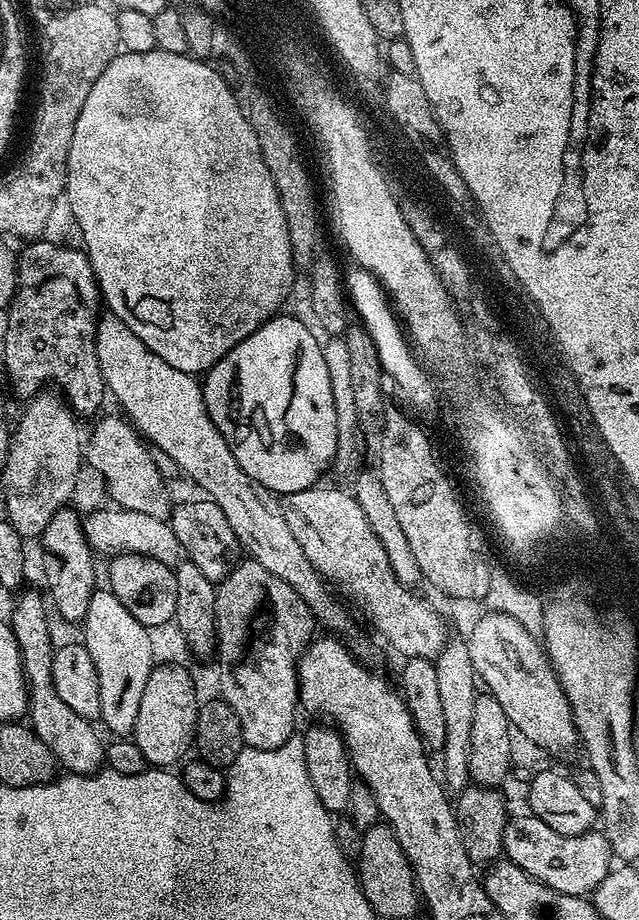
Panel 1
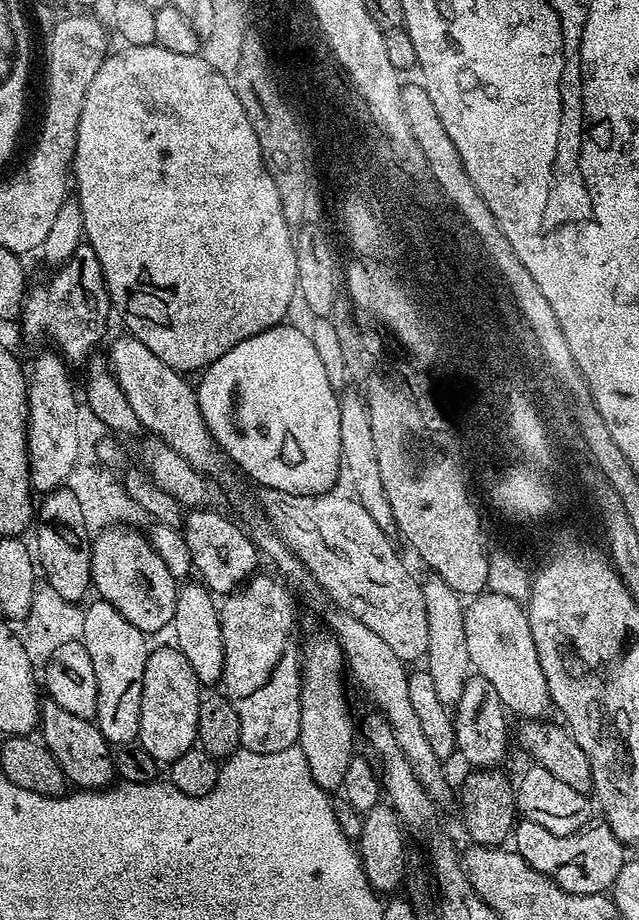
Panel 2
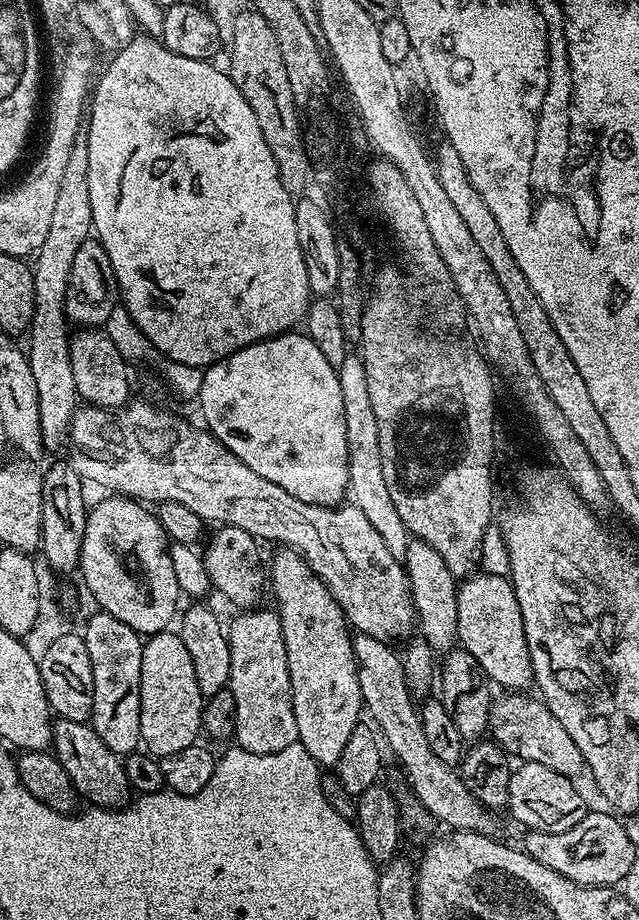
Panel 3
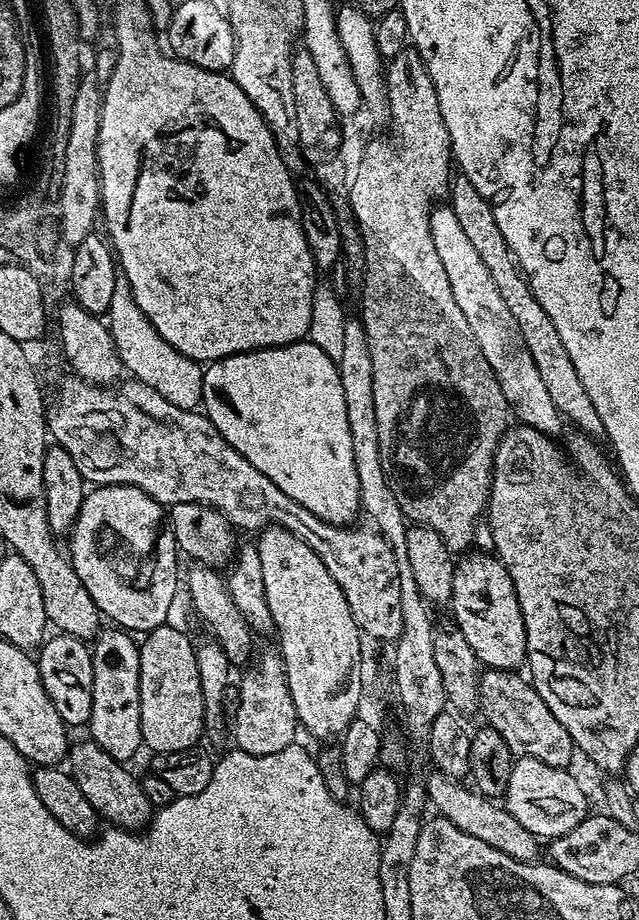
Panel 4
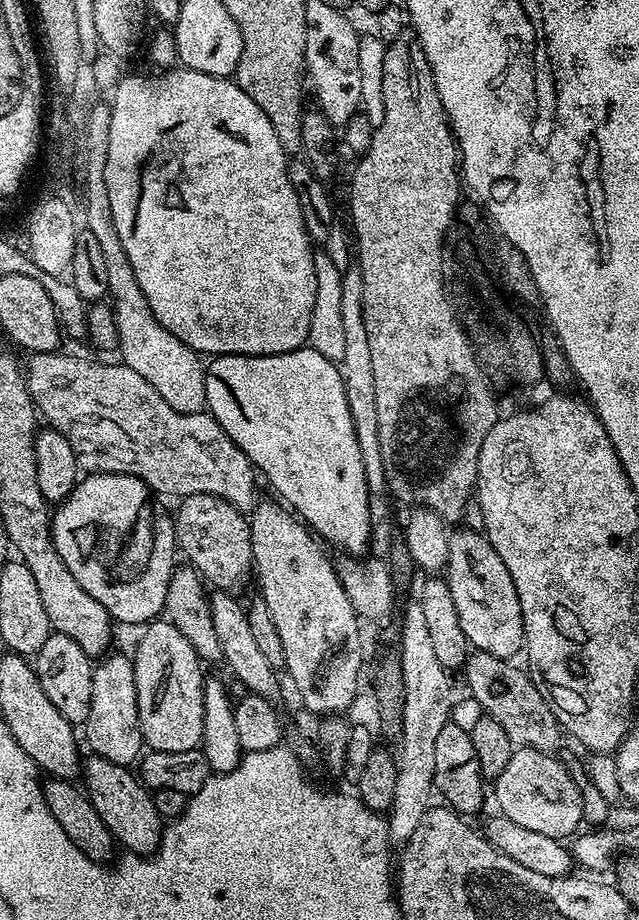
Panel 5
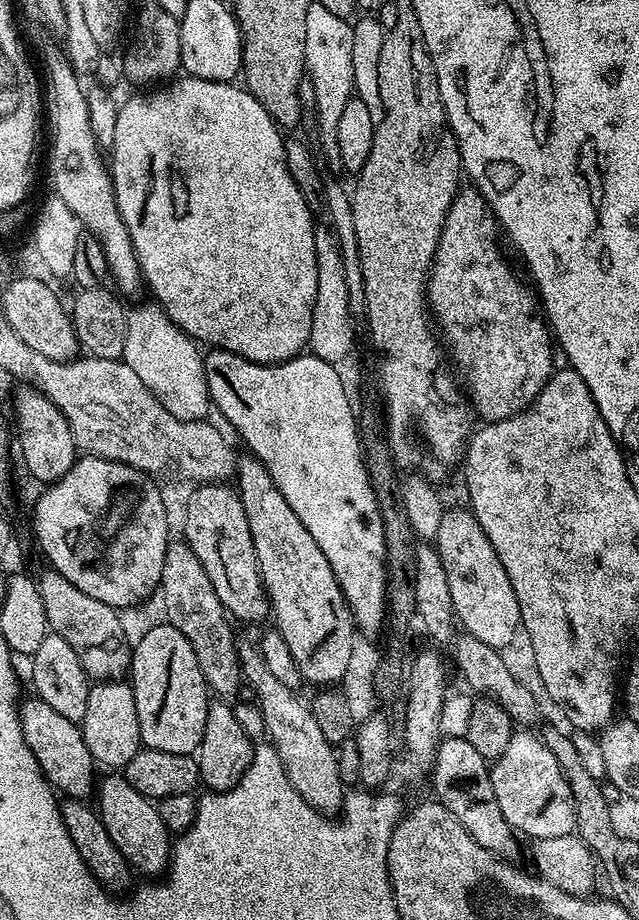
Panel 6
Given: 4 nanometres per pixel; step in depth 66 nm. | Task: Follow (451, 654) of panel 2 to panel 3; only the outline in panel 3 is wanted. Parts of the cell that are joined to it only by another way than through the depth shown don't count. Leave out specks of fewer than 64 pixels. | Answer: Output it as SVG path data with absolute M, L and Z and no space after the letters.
M412 538L403 562L408 573L408 585L412 591L415 617L418 619L419 635L432 647L433 653L444 654L457 643L458 598L456 590L458 577L450 574L450 566L442 562L442 554L426 542Z

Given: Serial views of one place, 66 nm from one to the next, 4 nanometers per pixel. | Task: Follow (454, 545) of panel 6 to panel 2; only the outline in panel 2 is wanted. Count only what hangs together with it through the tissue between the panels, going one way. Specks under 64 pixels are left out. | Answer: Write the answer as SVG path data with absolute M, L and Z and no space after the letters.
M489 591L475 597L464 609L466 626L466 650L470 654L473 669L494 690L509 713L517 712L520 718L539 721L547 717L553 707L546 674L538 662L538 650L534 650L534 634L530 634L530 622L525 605L514 598Z

